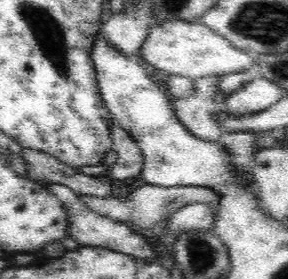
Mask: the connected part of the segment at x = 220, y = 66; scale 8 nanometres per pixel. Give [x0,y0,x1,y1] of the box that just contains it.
[140,21,257,80]

